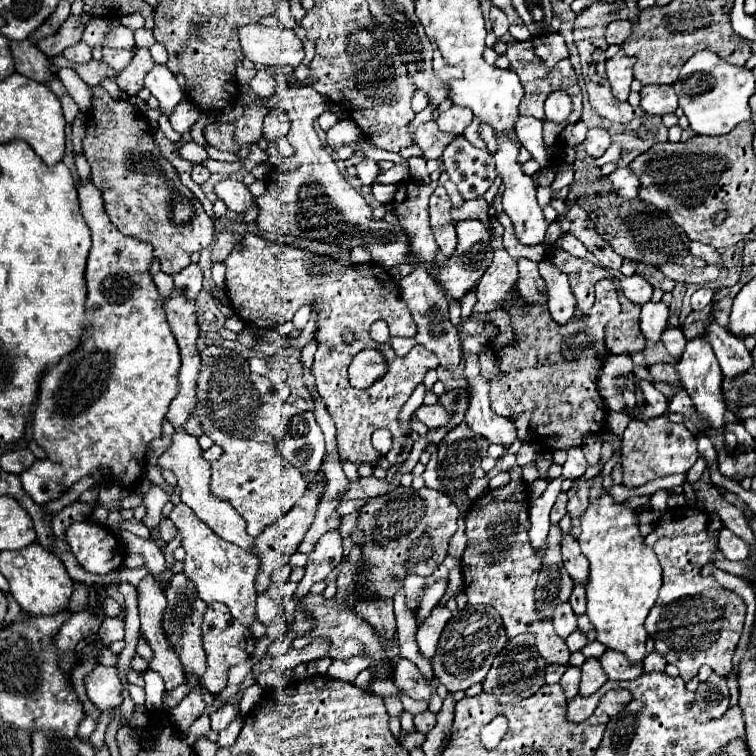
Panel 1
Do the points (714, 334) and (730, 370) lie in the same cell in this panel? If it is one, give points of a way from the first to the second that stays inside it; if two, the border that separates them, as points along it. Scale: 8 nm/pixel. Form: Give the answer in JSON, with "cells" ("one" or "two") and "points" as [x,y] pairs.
{"cells":"one","points":[[718,347]]}

